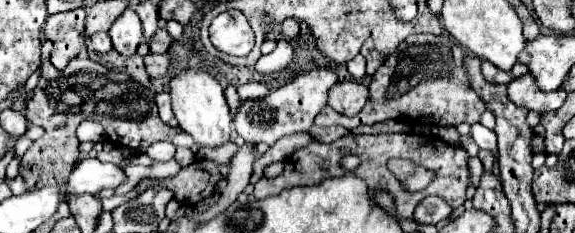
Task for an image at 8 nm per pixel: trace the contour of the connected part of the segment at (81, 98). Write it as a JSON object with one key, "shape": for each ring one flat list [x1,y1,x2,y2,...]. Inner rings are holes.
{"shape":[[50,40,42,42,42,74,34,90,34,98,26,108,28,122,44,128,44,136,28,148,20,162,20,176,26,184,26,192,44,186,62,188,62,184,66,184,66,176,70,176,70,168,74,168,80,156,76,128,82,120,114,120,106,124,110,142,134,154,144,154,154,142,160,140,168,140,184,148,190,148,194,144,194,140,182,132,182,128,172,128,160,120,158,108,154,104,156,94,146,86,138,84,124,72,110,70,90,58,80,56,70,60,64,70,56,70,48,58,52,48,54,44,50,44]]}

